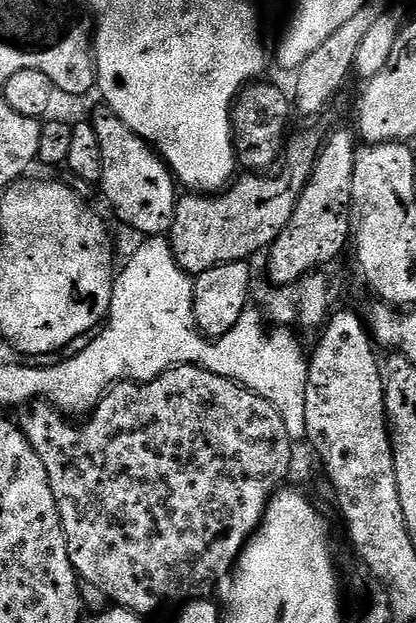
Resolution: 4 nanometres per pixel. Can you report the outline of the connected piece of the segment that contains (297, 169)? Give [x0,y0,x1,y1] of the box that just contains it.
[168,136,320,274]

